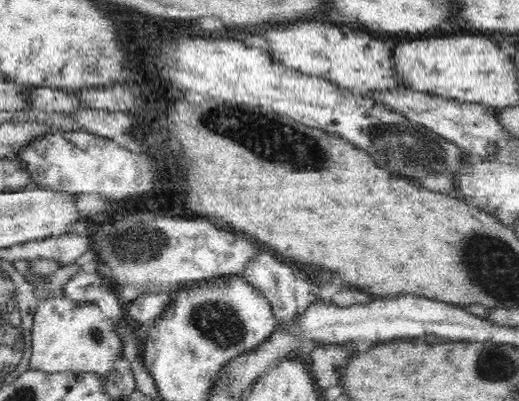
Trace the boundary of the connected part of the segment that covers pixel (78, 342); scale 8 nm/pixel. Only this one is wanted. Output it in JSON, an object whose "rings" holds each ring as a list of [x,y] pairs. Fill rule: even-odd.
{"rings":[[[49,297],[39,301],[35,309],[29,333],[29,362],[23,372],[96,373],[107,378],[114,373],[113,362],[121,351],[121,343],[113,331],[113,320],[101,312],[97,303]]]}

